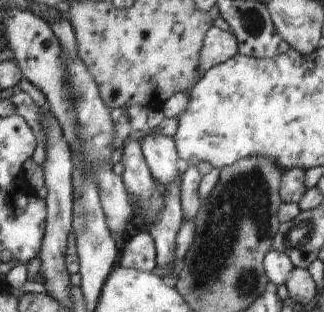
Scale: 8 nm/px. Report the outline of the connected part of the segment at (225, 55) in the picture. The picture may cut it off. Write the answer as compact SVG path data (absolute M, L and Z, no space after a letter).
M212 28L204 40L201 51L200 75L204 76L208 69L226 62L239 54L238 43L230 31Z

